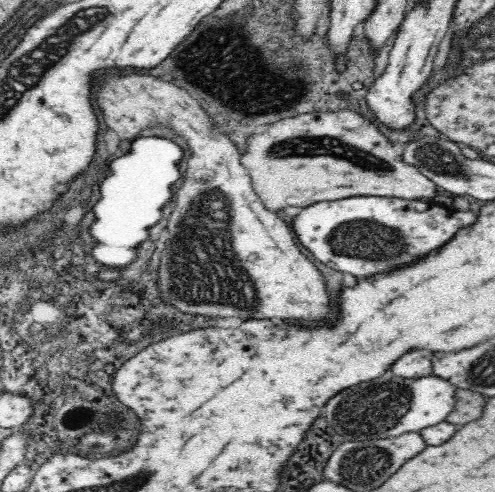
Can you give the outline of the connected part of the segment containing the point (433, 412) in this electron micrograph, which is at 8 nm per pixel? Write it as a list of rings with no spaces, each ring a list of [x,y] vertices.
[[[388,370],[384,378],[364,382],[334,396],[324,410],[324,418],[346,442],[394,438],[440,425],[452,412],[455,396],[456,389],[451,382],[432,376],[416,380],[396,378]]]

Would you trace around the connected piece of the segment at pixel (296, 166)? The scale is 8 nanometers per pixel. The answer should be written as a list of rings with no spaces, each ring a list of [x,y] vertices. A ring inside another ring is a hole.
[[[354,109],[318,110],[270,124],[266,130],[254,132],[246,138],[246,150],[240,162],[250,172],[254,190],[268,210],[282,210],[286,206],[304,208],[320,200],[340,200],[356,194],[432,200],[437,192],[432,181],[403,161],[400,147],[384,136],[380,126]]]

